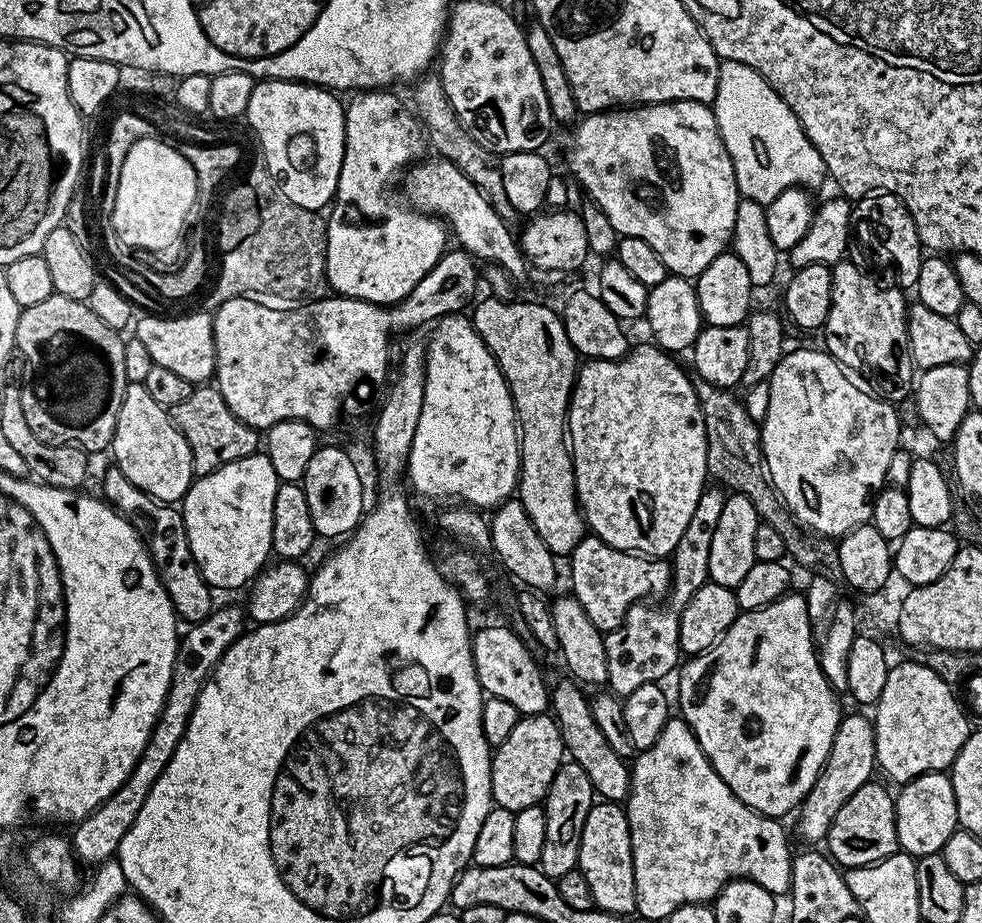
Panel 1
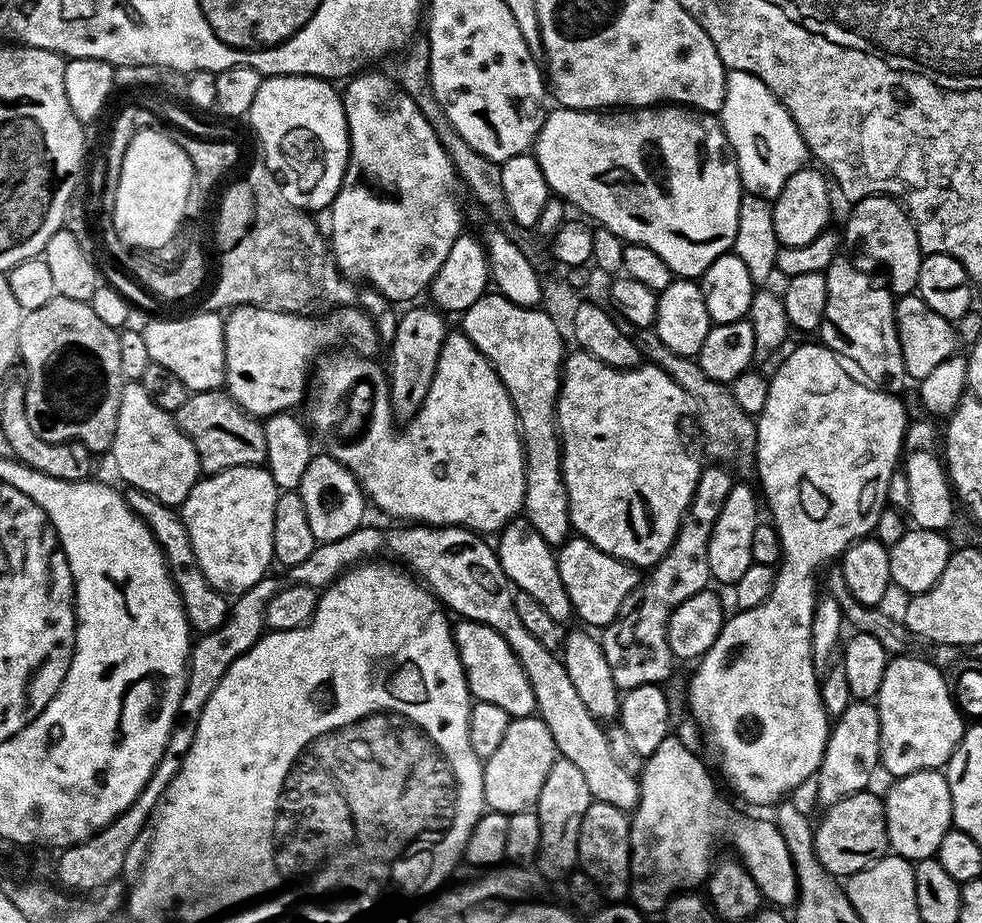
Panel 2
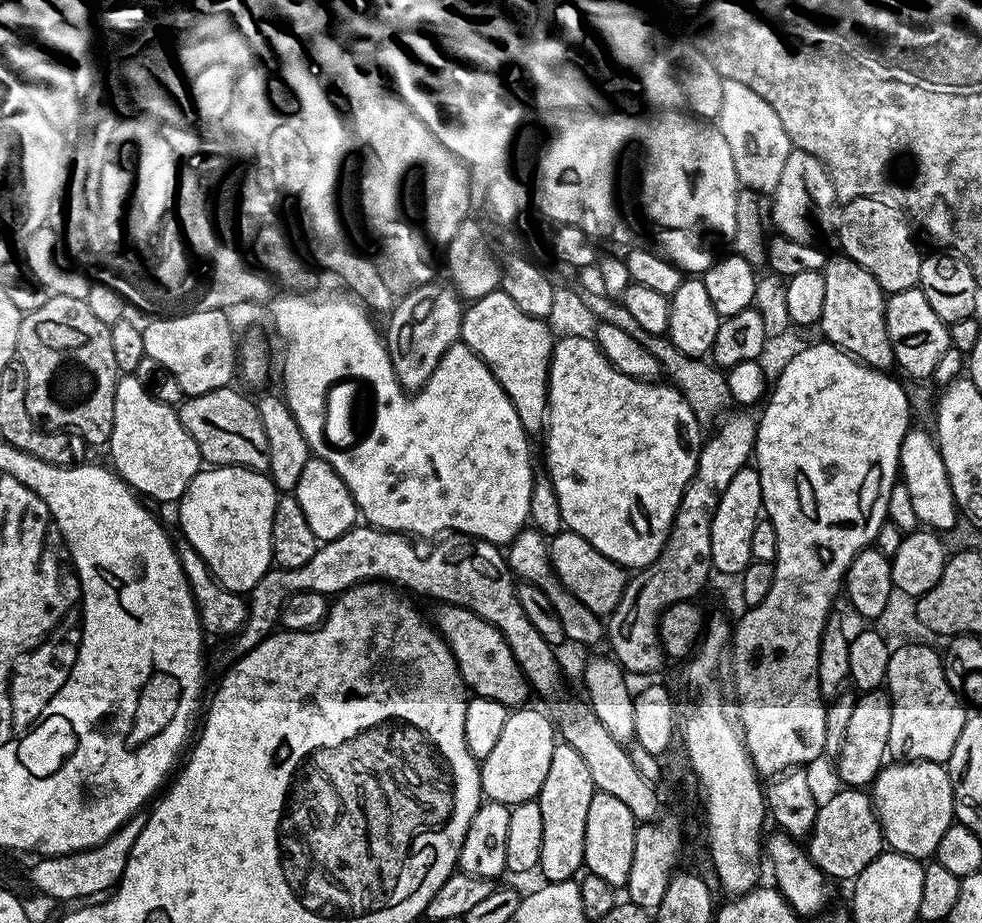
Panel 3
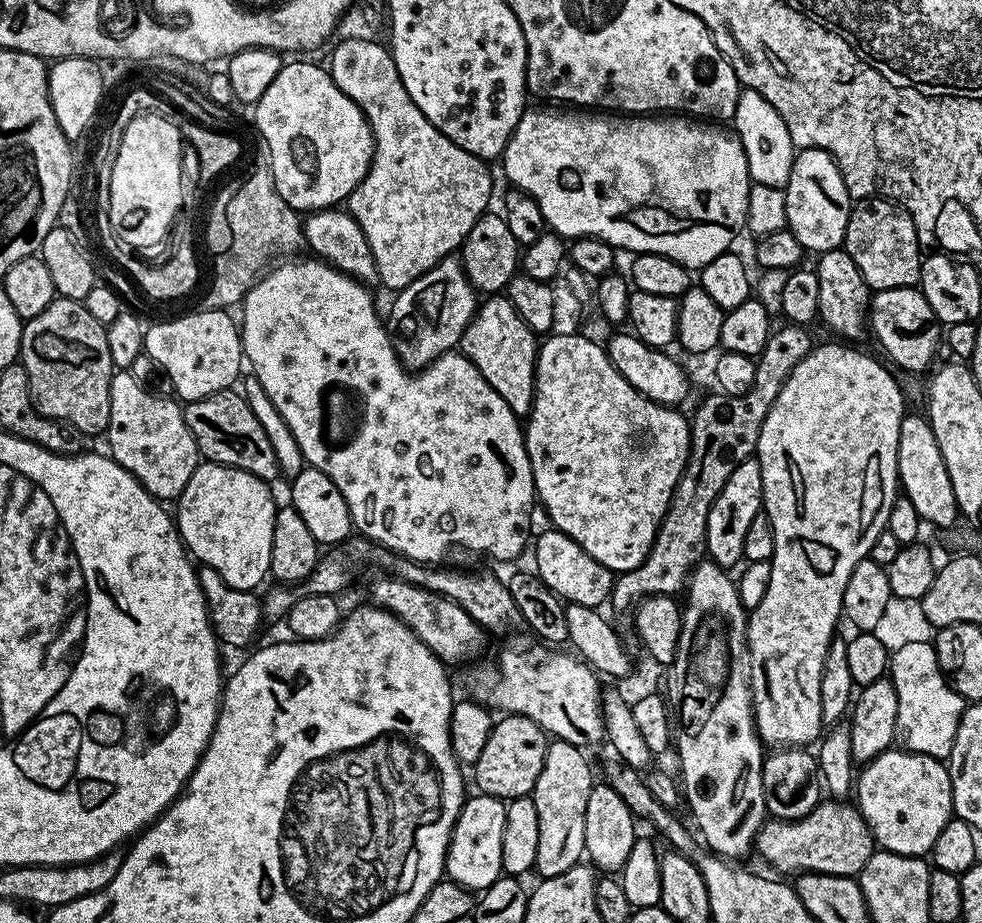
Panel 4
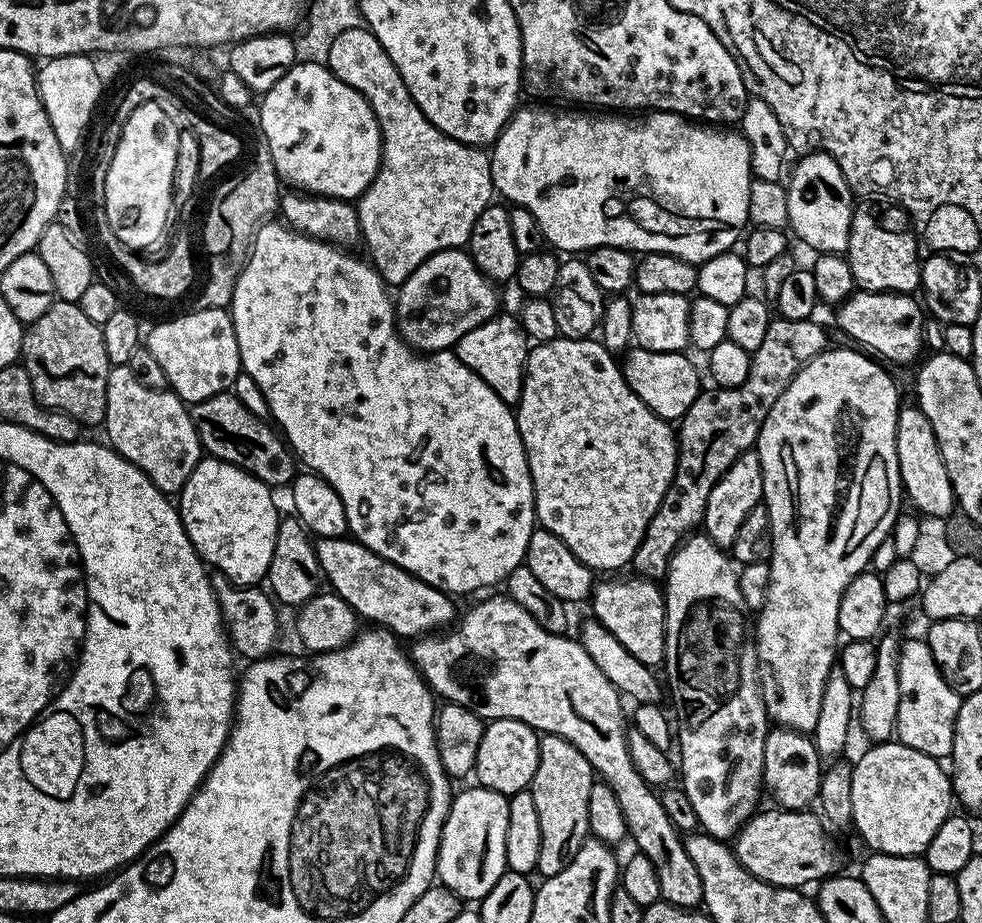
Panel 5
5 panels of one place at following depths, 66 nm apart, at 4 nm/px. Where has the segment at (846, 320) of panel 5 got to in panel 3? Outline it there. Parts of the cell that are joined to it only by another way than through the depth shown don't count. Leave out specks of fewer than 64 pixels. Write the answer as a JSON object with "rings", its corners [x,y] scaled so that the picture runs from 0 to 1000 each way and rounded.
{"rings":[[[934,310],[927,314],[909,316],[900,326],[900,343],[902,345],[902,362],[906,366],[906,375],[910,379],[910,394],[925,407],[933,412],[945,412],[952,398],[959,389],[969,372],[965,361],[966,352],[961,350],[955,340],[943,327],[943,319]]]}

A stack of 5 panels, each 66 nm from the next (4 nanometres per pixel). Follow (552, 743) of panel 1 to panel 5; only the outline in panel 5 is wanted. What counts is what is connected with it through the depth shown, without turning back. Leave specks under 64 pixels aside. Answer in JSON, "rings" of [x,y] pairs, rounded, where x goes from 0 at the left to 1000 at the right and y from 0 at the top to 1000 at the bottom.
{"rings":[[[499,780],[494,783],[491,804],[487,804],[487,821],[483,841],[488,853],[509,858],[521,863],[539,853],[548,834],[548,808],[550,797],[546,790],[536,787],[536,782],[526,780]]]}

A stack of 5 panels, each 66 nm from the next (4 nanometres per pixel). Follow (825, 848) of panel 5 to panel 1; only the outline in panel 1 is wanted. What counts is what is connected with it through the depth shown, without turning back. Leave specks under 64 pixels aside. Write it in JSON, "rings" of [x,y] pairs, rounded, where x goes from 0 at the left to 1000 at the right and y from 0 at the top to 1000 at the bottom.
{"rings":[[[886,847],[866,860],[866,869],[853,878],[843,900],[841,923],[856,941],[877,940],[892,936],[918,922],[912,894],[912,869],[909,859],[904,859],[898,850]]]}

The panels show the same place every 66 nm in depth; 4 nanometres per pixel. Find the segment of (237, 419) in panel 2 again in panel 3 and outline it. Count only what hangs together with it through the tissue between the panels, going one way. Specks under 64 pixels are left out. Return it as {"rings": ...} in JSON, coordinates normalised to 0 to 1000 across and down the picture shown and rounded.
{"rings":[[[233,418],[192,429],[182,439],[181,445],[185,462],[189,462],[189,470],[198,475],[198,483],[202,483],[205,499],[209,504],[257,507],[260,511],[272,512],[275,486],[260,432],[252,433],[240,418]]]}

